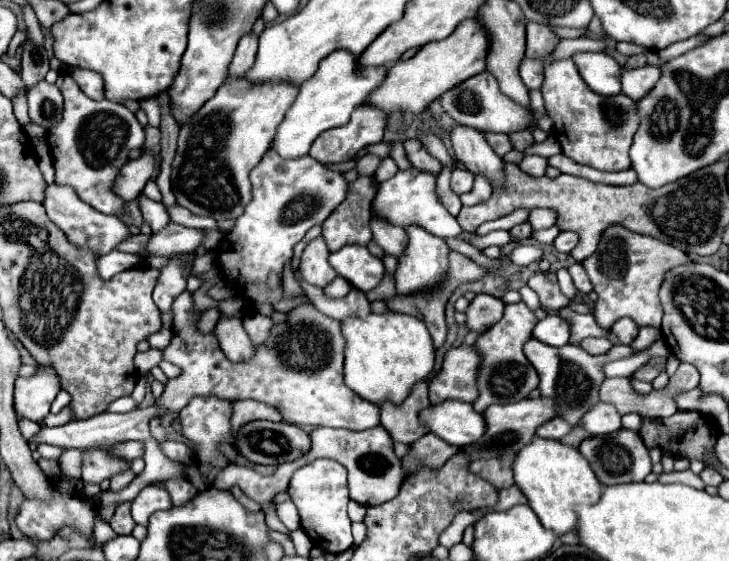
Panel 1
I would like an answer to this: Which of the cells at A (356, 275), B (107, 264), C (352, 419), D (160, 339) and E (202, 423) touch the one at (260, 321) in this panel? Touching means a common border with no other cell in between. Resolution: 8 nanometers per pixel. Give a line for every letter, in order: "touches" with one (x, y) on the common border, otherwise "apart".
A: apart
B: apart
C: touches (266, 337)
D: apart
E: apart

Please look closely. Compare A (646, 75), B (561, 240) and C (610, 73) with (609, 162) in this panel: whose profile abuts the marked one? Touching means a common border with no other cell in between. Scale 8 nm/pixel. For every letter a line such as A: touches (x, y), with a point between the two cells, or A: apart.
A: touches (628, 96)
B: apart
C: touches (588, 85)

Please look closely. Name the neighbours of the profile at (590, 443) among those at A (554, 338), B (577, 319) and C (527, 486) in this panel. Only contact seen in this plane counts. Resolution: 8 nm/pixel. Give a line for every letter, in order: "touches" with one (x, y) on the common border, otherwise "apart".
A: apart
B: apart
C: touches (591, 467)

